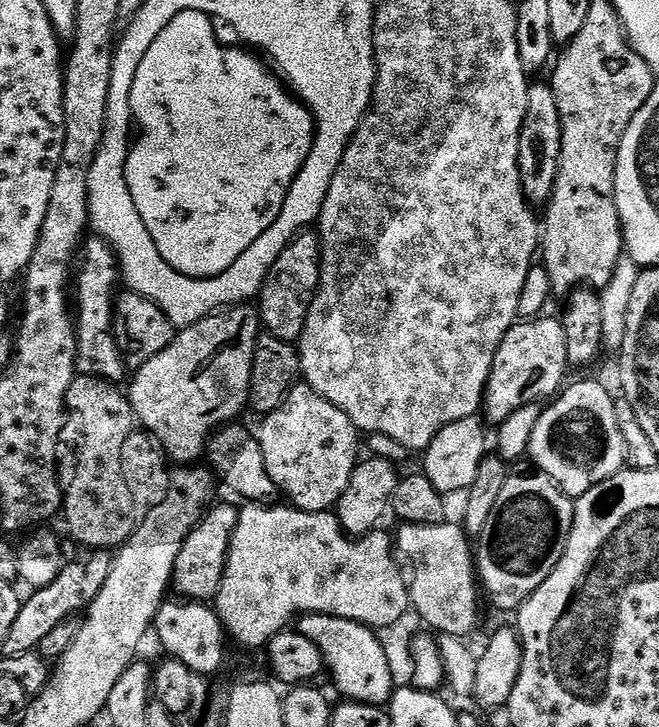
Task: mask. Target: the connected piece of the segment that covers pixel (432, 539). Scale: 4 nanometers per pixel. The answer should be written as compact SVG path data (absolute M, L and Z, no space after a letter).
M401 523L399 527L394 532L395 551L416 564L416 573L410 576L410 604L414 612L433 628L429 628L433 633L468 638L480 620L480 600L482 604L474 548L468 533L463 527L446 523Z

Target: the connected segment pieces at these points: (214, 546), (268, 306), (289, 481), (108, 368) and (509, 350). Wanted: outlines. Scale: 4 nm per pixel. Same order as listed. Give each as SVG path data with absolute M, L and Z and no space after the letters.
M220 504L209 507L204 519L193 528L182 546L182 554L176 559L176 569L172 582L177 592L188 602L215 601L218 590L222 586L222 578L228 561L228 547L240 518L237 505Z
M305 230L284 248L274 266L268 271L268 278L258 297L260 322L267 335L296 342L306 330L316 291L320 289L320 250L319 235L315 231Z
M306 382L297 383L296 387L289 392L288 397L276 407L276 410L267 413L261 420L264 421L260 424L260 436L258 432L258 455L266 462L266 470L270 474L272 481L276 483L277 489L281 493L285 492L288 495L287 503L293 508L300 509L301 512L326 512L335 509L346 490L346 486L350 486L350 478L354 474L358 463L358 457L356 457L356 436L358 437L358 429L354 421L341 408L334 406L326 398L322 398L322 394L315 392Z
M103 238L85 239L82 255L74 272L74 319L76 341L80 346L76 366L81 377L120 382L126 369L126 357L120 350L114 331L114 313L118 299L116 287L121 287L122 269L116 253Z
M532 318L527 322L517 322L502 338L498 354L494 354L494 366L484 391L482 412L489 425L498 426L510 418L510 414L523 408L529 399L528 391L535 384L535 399L540 402L555 397L565 387L564 375L570 372L566 354L566 330L559 319L544 319Z

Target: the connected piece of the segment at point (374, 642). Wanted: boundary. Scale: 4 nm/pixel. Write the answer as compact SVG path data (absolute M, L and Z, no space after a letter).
M313 612L299 617L298 631L310 638L324 659L327 675L332 675L336 688L345 701L357 700L359 704L387 705L394 691L392 684L392 664L388 652L377 633L365 624L346 618L327 616Z

